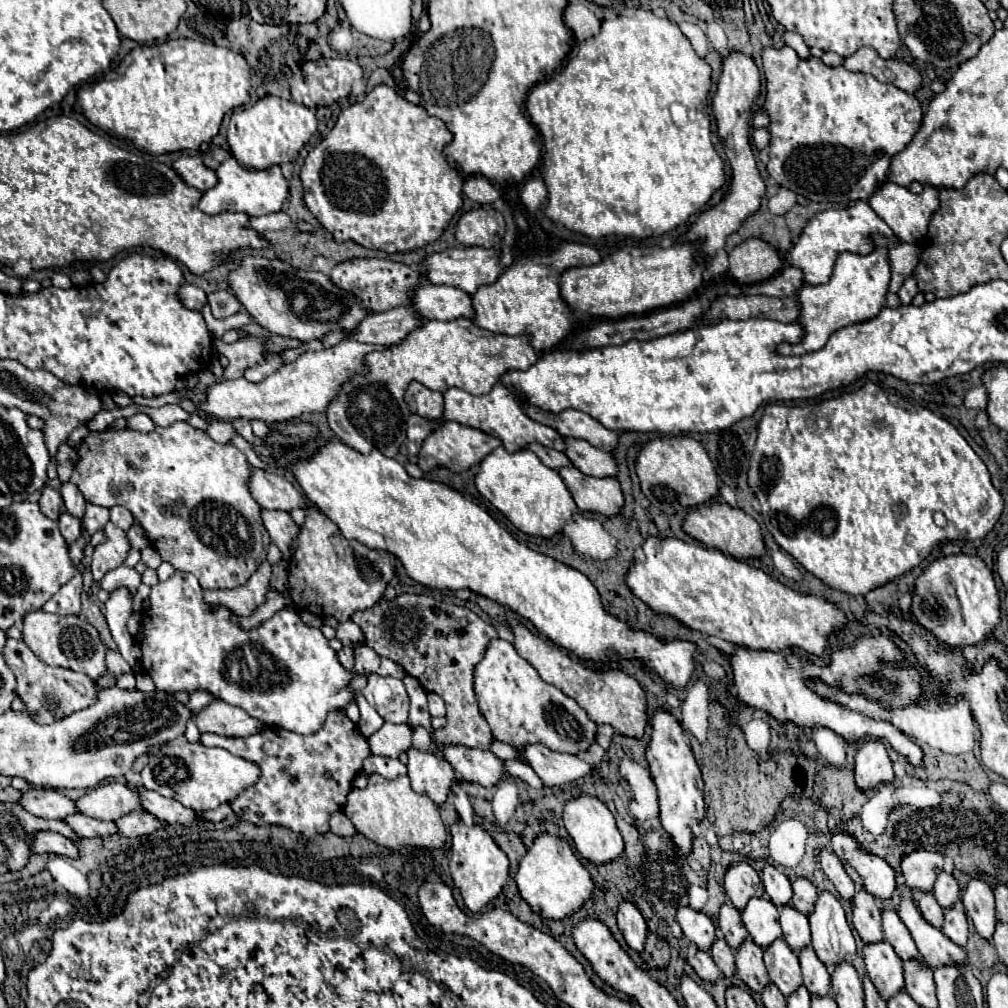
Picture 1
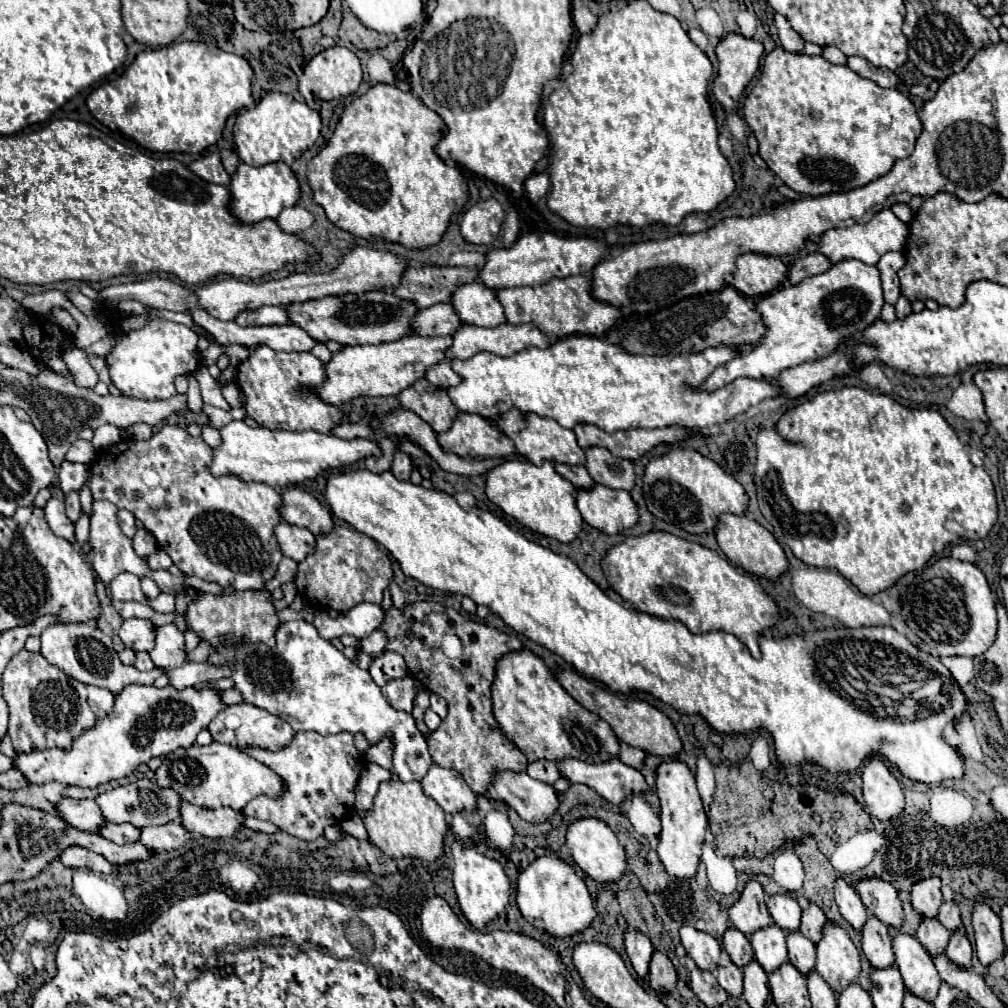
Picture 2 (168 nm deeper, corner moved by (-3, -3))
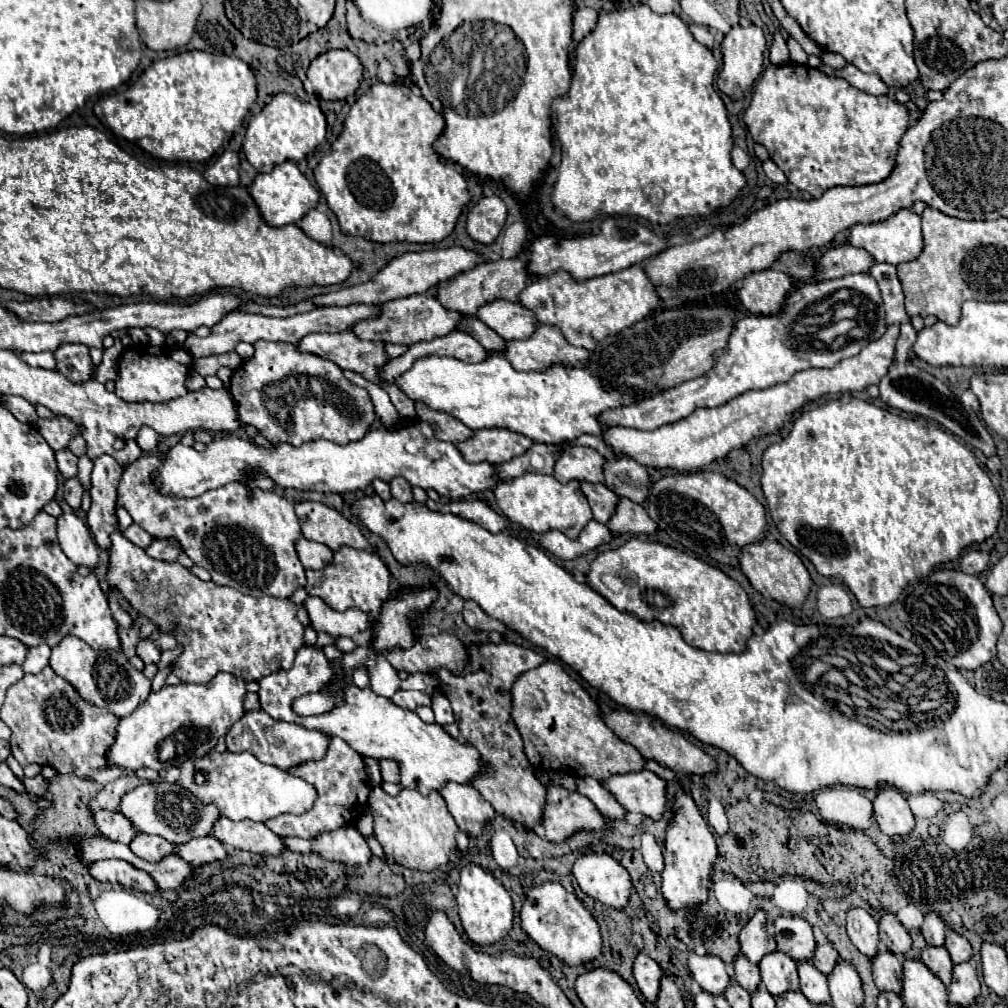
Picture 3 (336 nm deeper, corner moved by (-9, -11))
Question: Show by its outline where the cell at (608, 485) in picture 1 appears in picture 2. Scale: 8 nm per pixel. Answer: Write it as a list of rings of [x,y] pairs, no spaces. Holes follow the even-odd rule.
[[[595,484],[593,488],[577,488],[575,500],[577,500],[577,508],[579,508],[583,520],[587,524],[591,524],[593,528],[605,532],[605,534],[619,534],[621,530],[631,528],[639,520],[637,506],[631,500],[631,496],[629,496],[627,490],[611,490],[607,486]]]

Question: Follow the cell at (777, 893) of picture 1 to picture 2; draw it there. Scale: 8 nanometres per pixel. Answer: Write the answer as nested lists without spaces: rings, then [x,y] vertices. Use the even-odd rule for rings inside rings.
[[[773,894],[771,898],[767,898],[767,908],[779,928],[783,928],[785,932],[799,930],[801,906],[795,898],[791,898],[789,894]]]

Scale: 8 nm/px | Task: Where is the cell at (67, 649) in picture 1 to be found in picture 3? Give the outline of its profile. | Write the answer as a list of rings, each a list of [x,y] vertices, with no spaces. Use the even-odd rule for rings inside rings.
[[[67,636],[51,650],[51,668],[55,674],[65,678],[83,700],[99,708],[107,708],[117,718],[131,714],[151,692],[151,680],[145,678],[143,672],[135,668],[131,670],[131,664],[121,650],[103,650],[103,654],[99,654],[77,636]]]

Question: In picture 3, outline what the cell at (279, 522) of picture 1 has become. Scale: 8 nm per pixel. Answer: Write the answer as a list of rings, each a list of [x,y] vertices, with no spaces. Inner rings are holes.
[[[301,538],[297,542],[297,554],[299,554],[299,560],[303,562],[303,566],[307,570],[319,570],[319,568],[325,568],[331,562],[333,550],[325,544]]]

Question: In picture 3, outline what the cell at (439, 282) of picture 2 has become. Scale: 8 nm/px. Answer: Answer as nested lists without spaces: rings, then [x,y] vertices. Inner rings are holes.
[[[501,258],[501,260],[495,260],[495,262],[477,264],[473,270],[463,272],[463,274],[455,276],[453,280],[447,280],[445,284],[439,284],[439,286],[435,288],[435,292],[437,292],[439,302],[441,302],[445,308],[473,316],[483,304],[489,304],[489,302],[495,302],[495,300],[517,302],[519,292],[521,292],[523,288],[527,288],[527,284],[531,284],[531,282],[535,282],[535,276],[527,276],[527,260],[521,260],[521,258],[505,260],[505,258]],[[505,280],[511,284],[509,290],[503,290],[503,288],[501,288],[501,284],[503,284]]]

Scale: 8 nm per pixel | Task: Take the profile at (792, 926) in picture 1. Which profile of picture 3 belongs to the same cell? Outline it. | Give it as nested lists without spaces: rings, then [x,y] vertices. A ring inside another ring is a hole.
[[[799,962],[797,964],[799,978],[801,978],[801,994],[811,1000],[811,1004],[829,1004],[829,988],[827,988],[827,976],[821,974],[811,962]]]

